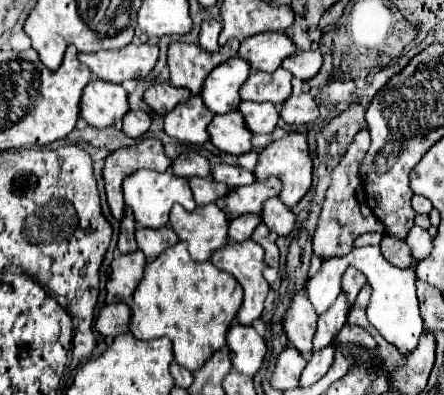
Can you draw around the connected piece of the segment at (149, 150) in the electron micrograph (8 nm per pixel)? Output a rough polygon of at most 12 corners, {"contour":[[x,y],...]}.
{"contour":[[158,139],[112,151],[104,187],[114,219],[124,213],[120,183],[136,169],[166,171],[170,159]]}

